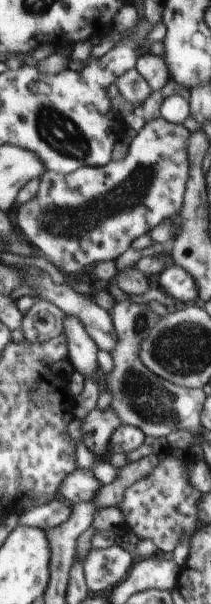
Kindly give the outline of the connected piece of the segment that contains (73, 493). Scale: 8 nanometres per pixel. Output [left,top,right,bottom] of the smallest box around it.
[61,468,105,506]

